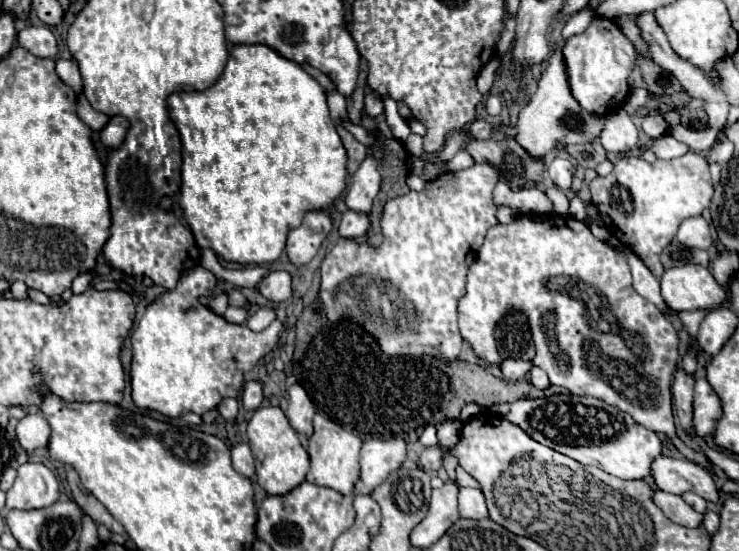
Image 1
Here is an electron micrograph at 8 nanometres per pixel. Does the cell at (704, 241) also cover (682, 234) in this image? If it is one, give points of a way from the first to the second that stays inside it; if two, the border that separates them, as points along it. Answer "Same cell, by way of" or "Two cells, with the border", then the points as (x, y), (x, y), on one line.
Same cell, by way of (693, 234)

